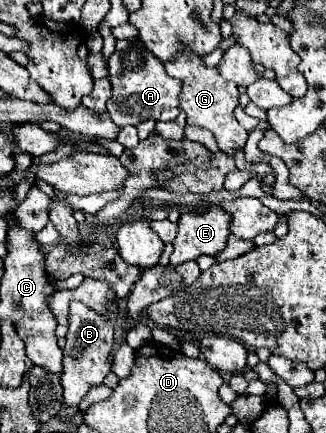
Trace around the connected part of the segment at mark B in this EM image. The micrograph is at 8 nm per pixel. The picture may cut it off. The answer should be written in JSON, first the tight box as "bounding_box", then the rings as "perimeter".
{"bounding_box":[62,301,114,405],"perimeter":[[[80,301],[70,303],[70,315],[68,315],[68,335],[66,335],[66,347],[64,347],[64,373],[62,373],[62,387],[64,387],[64,401],[66,405],[78,405],[88,393],[92,385],[98,385],[104,381],[104,377],[110,373],[110,359],[114,349],[114,329],[108,319],[104,319],[94,309],[86,307]]]}

